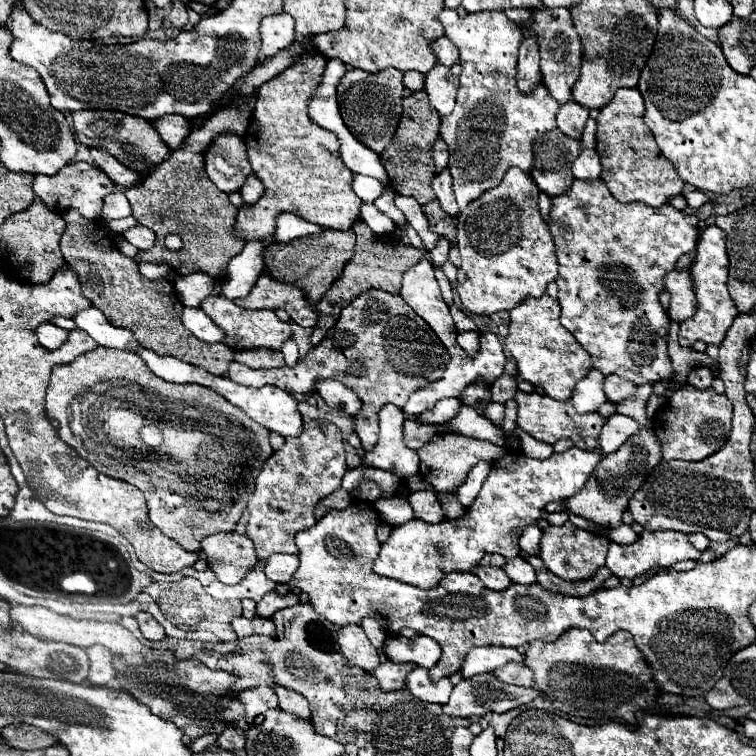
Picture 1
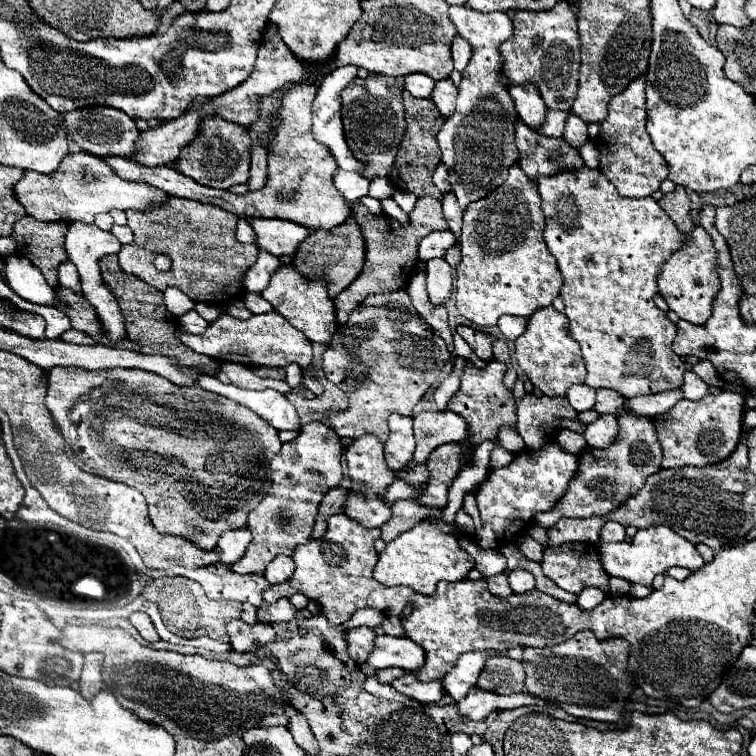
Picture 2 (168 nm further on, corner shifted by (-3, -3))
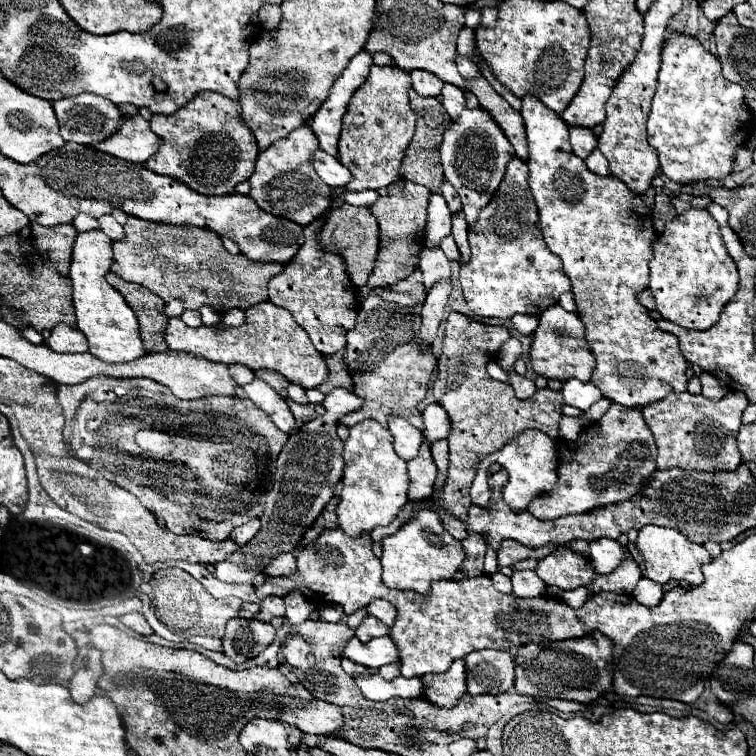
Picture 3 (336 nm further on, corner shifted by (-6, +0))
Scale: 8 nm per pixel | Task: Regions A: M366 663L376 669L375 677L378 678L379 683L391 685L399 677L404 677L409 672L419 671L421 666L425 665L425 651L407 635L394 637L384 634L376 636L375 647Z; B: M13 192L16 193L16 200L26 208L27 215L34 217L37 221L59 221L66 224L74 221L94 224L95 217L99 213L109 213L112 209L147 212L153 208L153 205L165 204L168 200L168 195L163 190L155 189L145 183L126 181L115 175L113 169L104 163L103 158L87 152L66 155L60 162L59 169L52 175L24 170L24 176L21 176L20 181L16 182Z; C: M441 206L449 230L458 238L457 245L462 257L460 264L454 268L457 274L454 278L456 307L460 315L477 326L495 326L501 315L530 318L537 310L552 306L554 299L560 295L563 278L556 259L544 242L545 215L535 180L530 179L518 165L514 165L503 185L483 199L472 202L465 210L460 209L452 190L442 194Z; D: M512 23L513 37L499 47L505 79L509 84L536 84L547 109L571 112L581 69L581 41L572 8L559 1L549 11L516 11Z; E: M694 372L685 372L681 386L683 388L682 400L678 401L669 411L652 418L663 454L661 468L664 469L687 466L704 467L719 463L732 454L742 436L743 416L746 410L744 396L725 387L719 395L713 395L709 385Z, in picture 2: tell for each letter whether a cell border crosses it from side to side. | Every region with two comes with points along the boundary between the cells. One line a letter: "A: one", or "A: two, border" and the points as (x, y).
A: two, border (376, 670), (393, 666), (403, 668), (408, 672)
B: one
C: two, border (463, 210), (462, 225), (458, 238)
D: one
E: two, border (710, 393), (708, 392), (698, 400), (683, 398)

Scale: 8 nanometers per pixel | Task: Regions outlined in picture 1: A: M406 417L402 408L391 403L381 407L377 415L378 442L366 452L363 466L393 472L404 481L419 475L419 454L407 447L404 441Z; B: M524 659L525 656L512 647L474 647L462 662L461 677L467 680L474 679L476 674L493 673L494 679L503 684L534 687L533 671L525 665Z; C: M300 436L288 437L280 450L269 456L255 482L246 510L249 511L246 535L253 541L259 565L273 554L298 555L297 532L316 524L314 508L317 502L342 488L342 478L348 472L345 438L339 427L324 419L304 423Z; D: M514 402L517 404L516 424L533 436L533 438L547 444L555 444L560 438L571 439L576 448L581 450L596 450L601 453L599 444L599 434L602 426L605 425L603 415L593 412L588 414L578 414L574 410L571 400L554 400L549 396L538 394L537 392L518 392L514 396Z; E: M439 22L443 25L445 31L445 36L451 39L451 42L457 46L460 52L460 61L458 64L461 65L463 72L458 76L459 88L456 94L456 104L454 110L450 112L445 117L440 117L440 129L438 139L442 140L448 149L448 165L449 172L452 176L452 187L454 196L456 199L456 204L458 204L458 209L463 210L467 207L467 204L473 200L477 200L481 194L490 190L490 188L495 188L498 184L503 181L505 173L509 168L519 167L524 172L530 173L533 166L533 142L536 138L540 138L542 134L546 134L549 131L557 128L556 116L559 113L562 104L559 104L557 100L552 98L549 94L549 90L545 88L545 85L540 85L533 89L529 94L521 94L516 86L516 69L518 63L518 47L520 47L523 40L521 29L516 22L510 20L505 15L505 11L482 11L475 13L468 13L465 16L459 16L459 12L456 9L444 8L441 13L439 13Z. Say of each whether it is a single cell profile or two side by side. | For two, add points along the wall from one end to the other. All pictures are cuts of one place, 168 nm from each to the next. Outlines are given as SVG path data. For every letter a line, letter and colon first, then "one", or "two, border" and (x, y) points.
A: one
B: two, border (523, 662), (507, 661), (503, 665), (497, 666), (492, 672)
C: one
D: one
E: one

